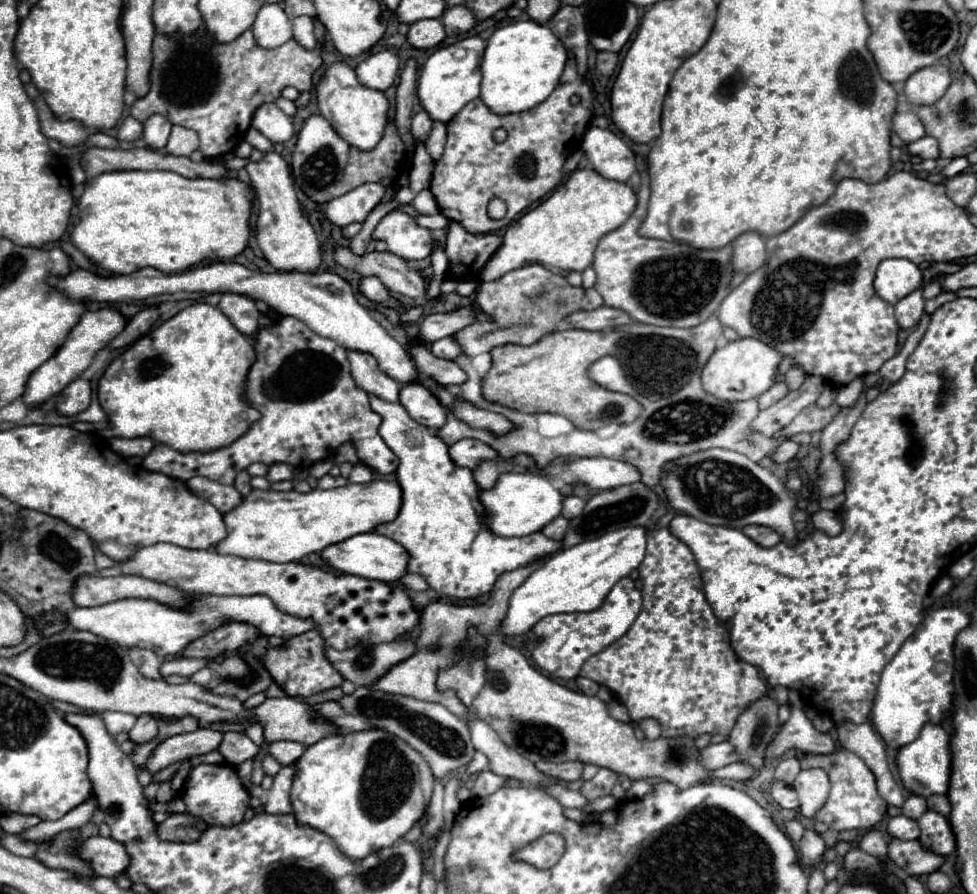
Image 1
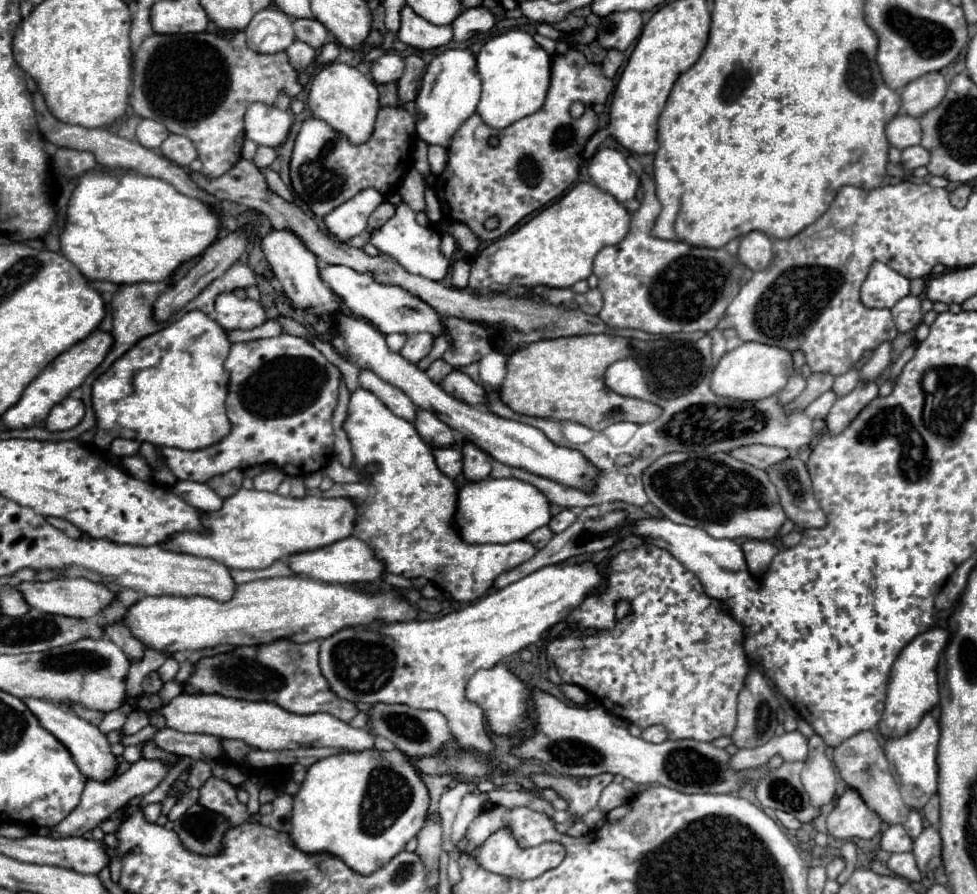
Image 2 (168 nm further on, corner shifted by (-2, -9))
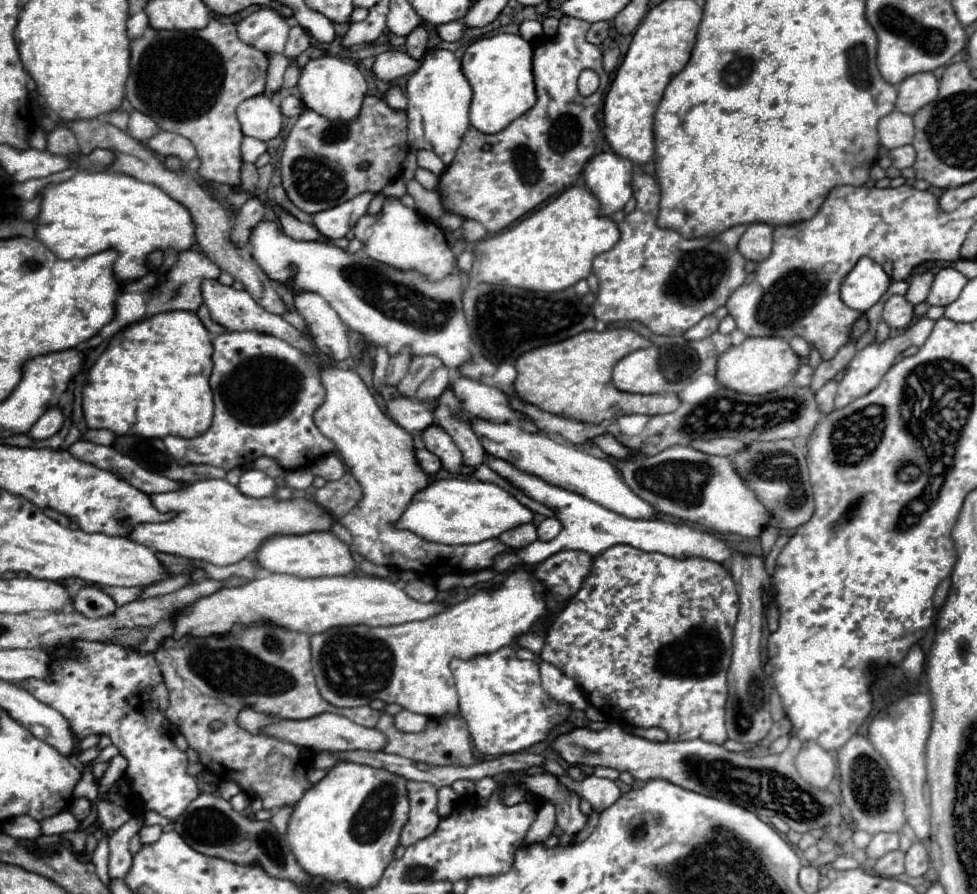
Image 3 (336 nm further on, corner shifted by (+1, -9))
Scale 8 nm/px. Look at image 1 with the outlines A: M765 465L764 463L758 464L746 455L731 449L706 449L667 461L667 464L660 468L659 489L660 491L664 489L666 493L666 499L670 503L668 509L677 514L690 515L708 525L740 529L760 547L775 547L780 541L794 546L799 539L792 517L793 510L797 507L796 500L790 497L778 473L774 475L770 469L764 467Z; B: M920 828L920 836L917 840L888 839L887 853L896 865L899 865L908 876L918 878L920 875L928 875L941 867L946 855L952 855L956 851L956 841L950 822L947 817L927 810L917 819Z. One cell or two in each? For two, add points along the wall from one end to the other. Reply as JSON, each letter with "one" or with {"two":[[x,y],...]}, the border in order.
{"A":{"two":[[740,529],[748,524],[768,526],[775,530],[782,540]]},"B":{"two":[[916,840],[926,850],[931,850],[944,856]]}}

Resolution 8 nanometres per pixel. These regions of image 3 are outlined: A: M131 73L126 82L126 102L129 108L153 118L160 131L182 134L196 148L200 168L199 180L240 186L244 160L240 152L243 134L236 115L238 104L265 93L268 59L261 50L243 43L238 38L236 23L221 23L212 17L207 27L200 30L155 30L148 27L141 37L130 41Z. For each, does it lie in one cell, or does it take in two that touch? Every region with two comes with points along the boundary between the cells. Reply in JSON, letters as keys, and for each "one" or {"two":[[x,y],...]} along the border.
{"A":"one"}

